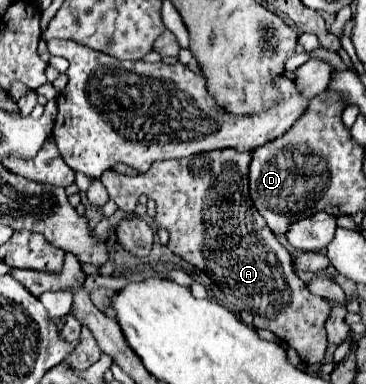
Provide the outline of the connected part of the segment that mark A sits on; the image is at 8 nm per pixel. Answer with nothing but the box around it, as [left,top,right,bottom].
[100,149,330,365]

